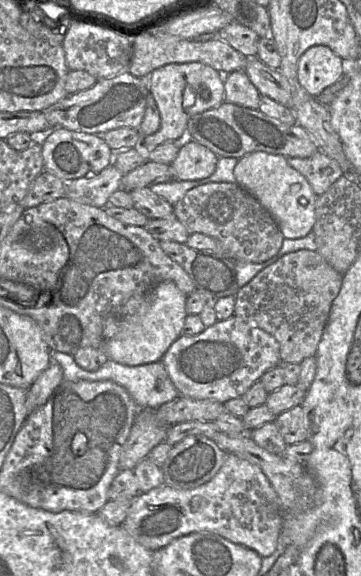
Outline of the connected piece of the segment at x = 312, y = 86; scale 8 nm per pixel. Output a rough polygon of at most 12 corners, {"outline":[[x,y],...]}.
{"outline":[[328,46],[310,47],[298,61],[298,81],[313,97],[344,74]]}

